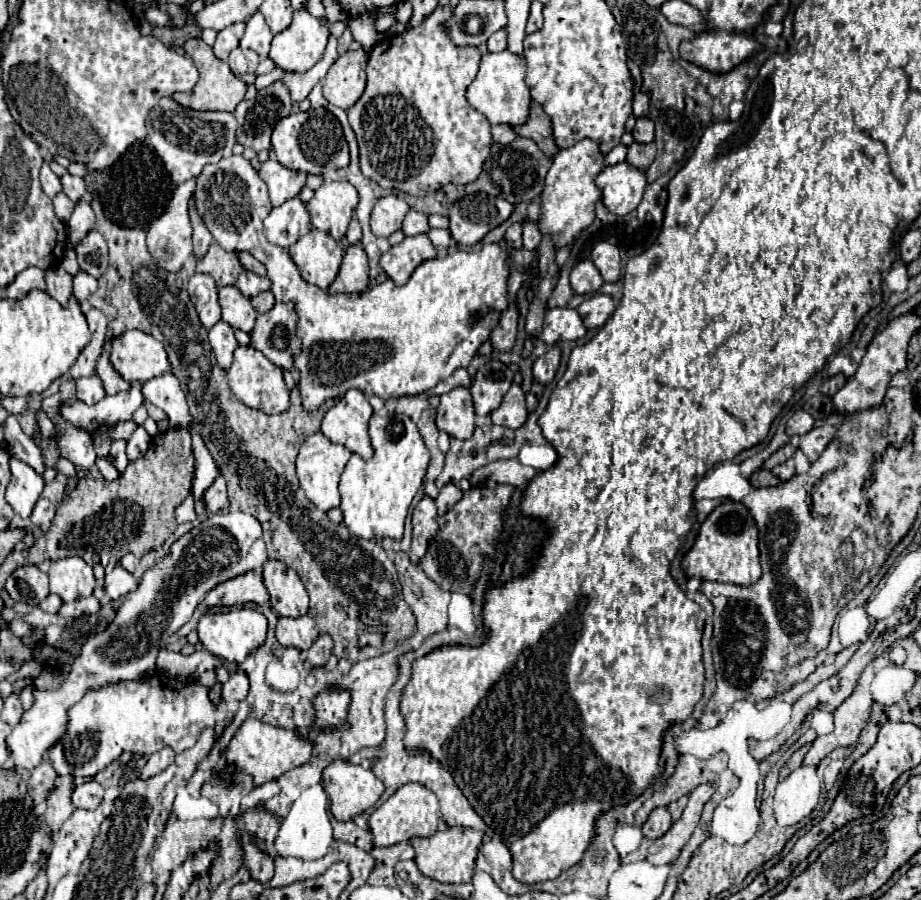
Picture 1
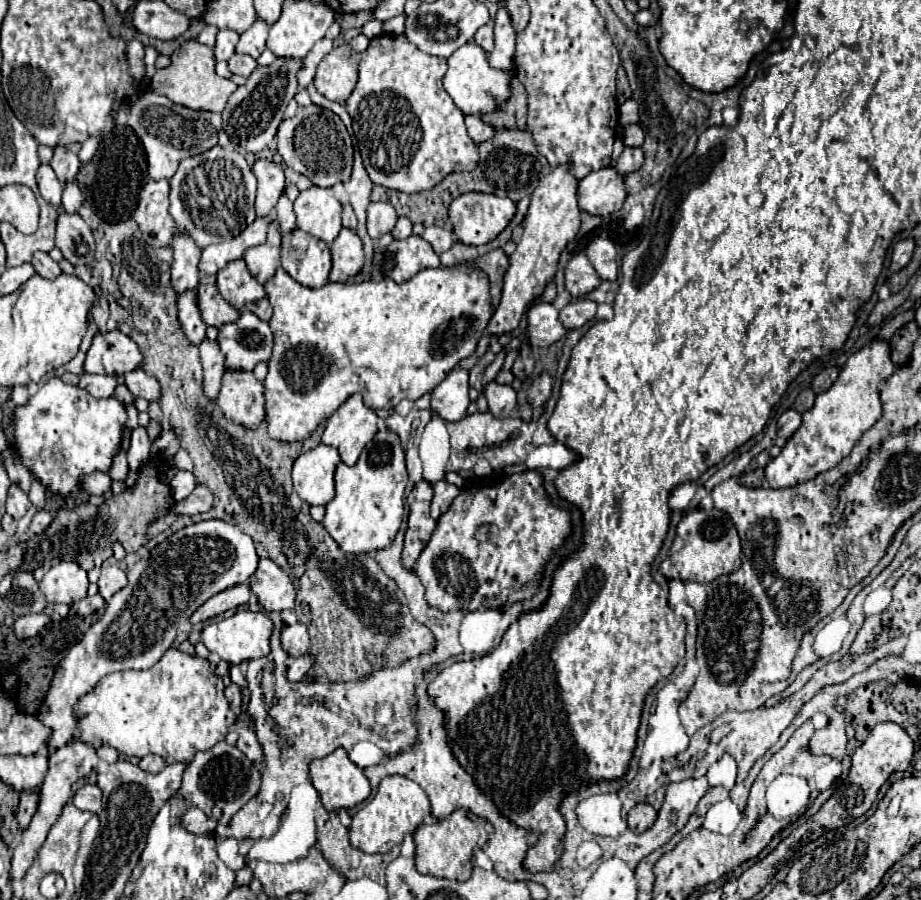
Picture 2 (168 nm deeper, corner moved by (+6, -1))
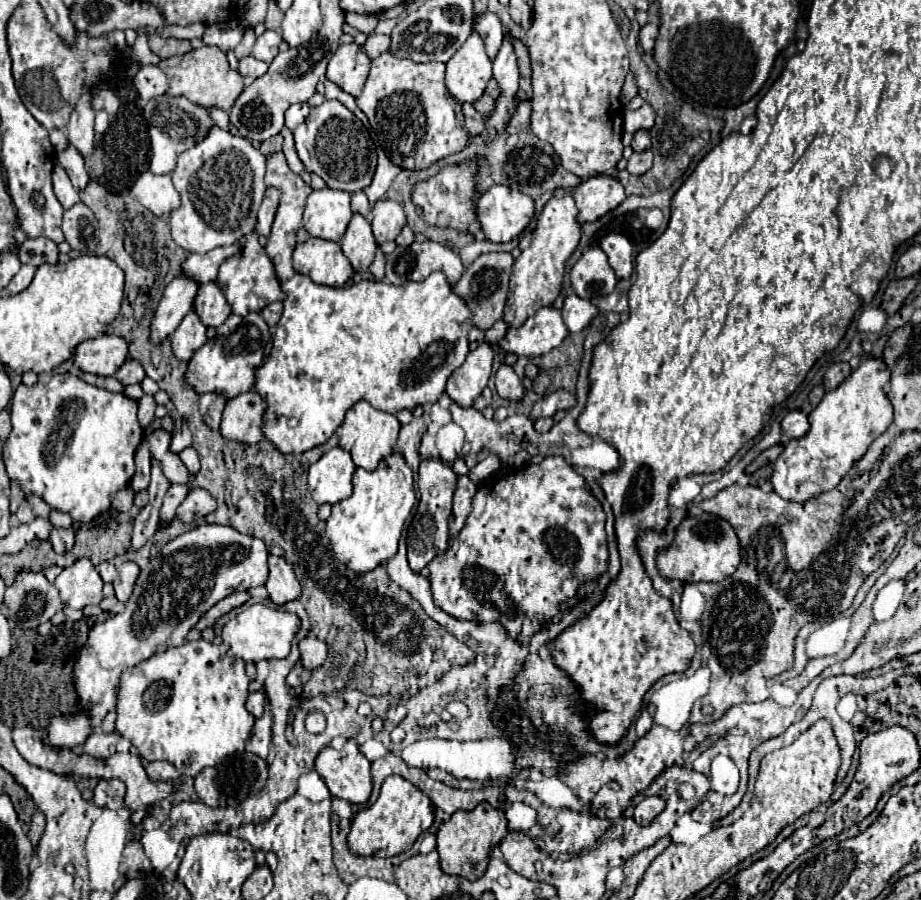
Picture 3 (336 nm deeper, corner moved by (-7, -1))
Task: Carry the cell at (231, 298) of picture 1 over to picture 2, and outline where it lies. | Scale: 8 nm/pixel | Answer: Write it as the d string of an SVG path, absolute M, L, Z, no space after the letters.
M216 284L198 286L198 308L202 312L202 318L208 326L220 328L222 324L230 324L238 320L240 310L234 308L230 302L222 300L222 294L218 292Z

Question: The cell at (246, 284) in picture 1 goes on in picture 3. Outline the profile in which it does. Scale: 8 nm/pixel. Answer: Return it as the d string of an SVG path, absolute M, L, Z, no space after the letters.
M249 232L247 236L241 236L237 242L241 246L241 252L237 256L227 258L219 266L219 276L217 276L217 286L221 288L223 296L227 298L231 312L245 316L249 312L261 312L267 304L271 304L275 300L285 300L281 282L277 280L277 274L273 268L273 262L267 256L265 248L259 244L257 234Z

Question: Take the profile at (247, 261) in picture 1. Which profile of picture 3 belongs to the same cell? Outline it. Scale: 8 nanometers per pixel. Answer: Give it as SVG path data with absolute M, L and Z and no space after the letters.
M275 152L275 154L269 154L267 156L267 174L265 174L265 184L271 186L271 188L279 188L281 192L281 200L279 200L279 208L277 208L277 214L275 214L275 220L273 220L273 228L271 228L271 234L267 238L267 254L275 266L275 272L277 272L277 278L281 282L289 280L295 270L293 270L293 262L291 262L291 256L293 256L293 250L295 250L295 244L297 244L297 230L301 228L301 216L303 216L303 206L305 206L305 198L313 192L309 184L303 182L303 178L299 174L295 174L289 166L287 166L287 160L283 156L283 152Z

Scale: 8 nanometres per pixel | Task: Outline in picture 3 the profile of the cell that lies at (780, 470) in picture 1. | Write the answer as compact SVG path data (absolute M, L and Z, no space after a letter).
M867 358L839 388L827 392L811 410L811 430L797 440L789 440L775 460L769 478L773 490L791 502L805 502L833 490L851 466L867 452L871 442L893 422L893 406L885 394L891 370L881 358Z

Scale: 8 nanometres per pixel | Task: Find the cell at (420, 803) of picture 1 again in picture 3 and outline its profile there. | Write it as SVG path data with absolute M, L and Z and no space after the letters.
M389 776L381 794L369 808L361 810L353 820L347 834L347 846L355 856L397 856L415 844L419 834L423 834L433 824L433 804L431 800L411 782L401 776Z

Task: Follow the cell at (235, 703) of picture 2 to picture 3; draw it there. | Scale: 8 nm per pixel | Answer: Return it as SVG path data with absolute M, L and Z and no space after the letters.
M251 692L249 700L247 700L247 710L249 710L255 718L263 716L263 712L265 712L265 694L263 694L263 692Z

